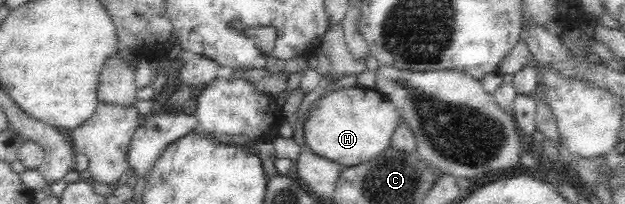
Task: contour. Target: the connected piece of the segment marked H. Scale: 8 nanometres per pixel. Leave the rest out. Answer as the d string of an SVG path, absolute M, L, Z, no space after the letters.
M338 87L314 103L302 129L308 149L345 166L355 166L381 154L389 145L392 132L400 121L398 110L386 94L373 88Z

